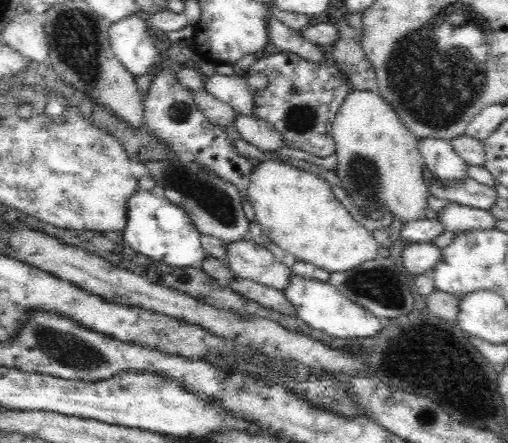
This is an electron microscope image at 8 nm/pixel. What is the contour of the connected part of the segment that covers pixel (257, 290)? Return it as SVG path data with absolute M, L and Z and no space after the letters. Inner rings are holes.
M236 278L228 284L234 292L240 292L242 296L262 304L262 306L268 306L280 314L288 314L288 316L298 316L296 314L296 308L288 302L288 298L284 296L284 292L276 290L276 288L266 288L266 286L260 286L252 280L244 280L244 278Z

